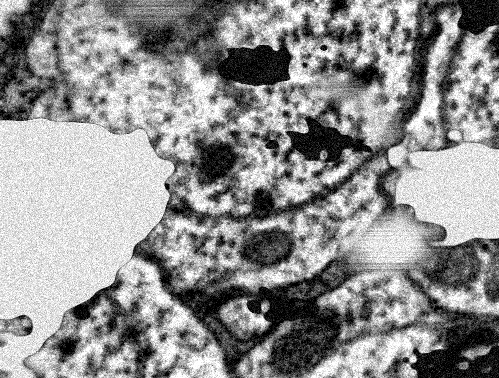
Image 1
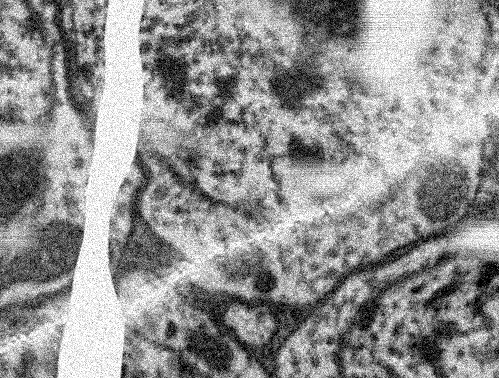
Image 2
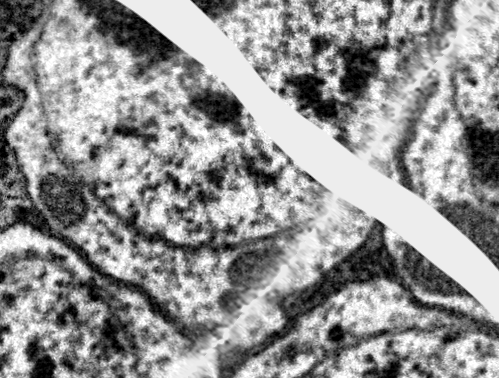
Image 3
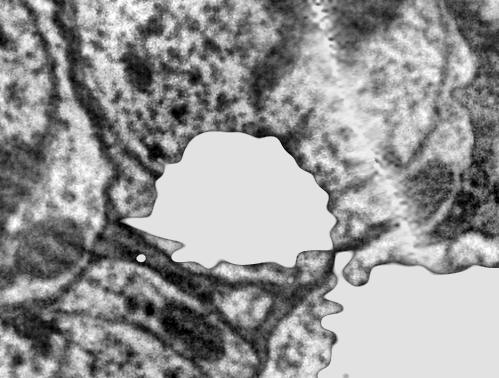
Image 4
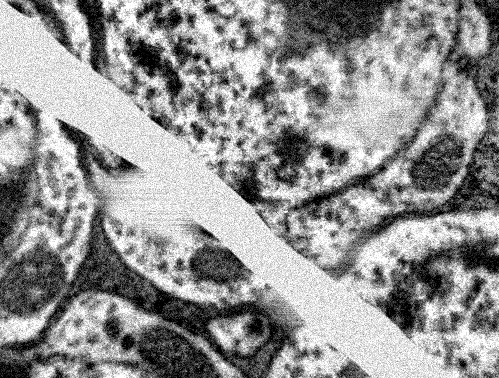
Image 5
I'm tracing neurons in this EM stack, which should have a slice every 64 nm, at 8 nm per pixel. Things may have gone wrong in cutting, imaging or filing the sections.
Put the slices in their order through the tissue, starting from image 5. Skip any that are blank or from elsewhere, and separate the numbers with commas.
5, 1, 4, 2, 3

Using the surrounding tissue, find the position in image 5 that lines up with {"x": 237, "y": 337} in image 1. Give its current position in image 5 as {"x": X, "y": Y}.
{"x": 247, "y": 355}

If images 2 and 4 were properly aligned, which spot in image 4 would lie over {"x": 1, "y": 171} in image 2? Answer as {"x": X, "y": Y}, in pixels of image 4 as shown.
{"x": 4, "y": 167}

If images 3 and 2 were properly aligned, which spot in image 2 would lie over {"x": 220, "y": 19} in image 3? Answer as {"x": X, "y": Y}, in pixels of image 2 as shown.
{"x": 305, "y": 23}

